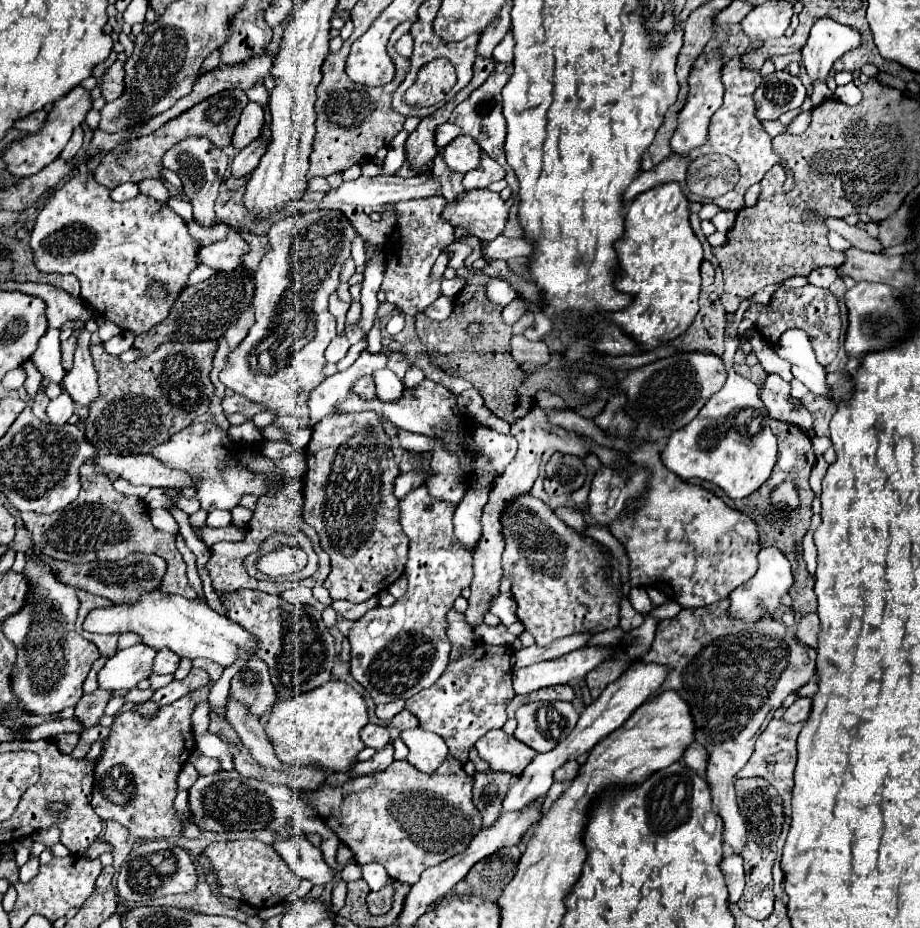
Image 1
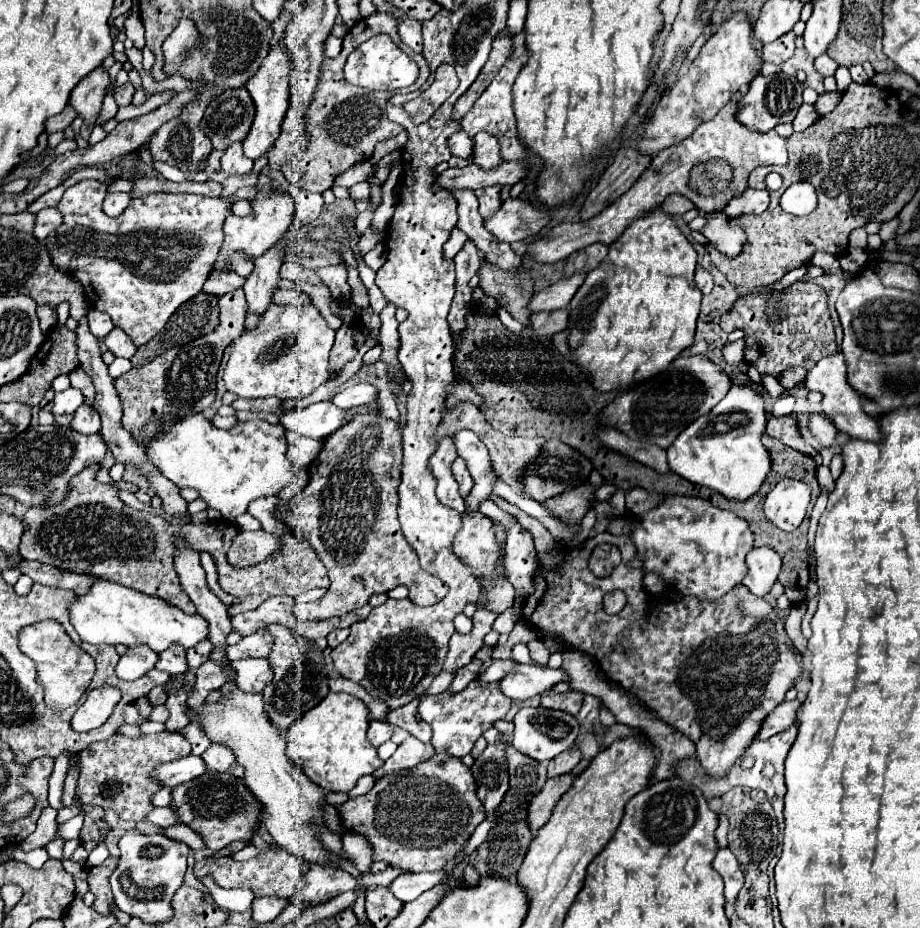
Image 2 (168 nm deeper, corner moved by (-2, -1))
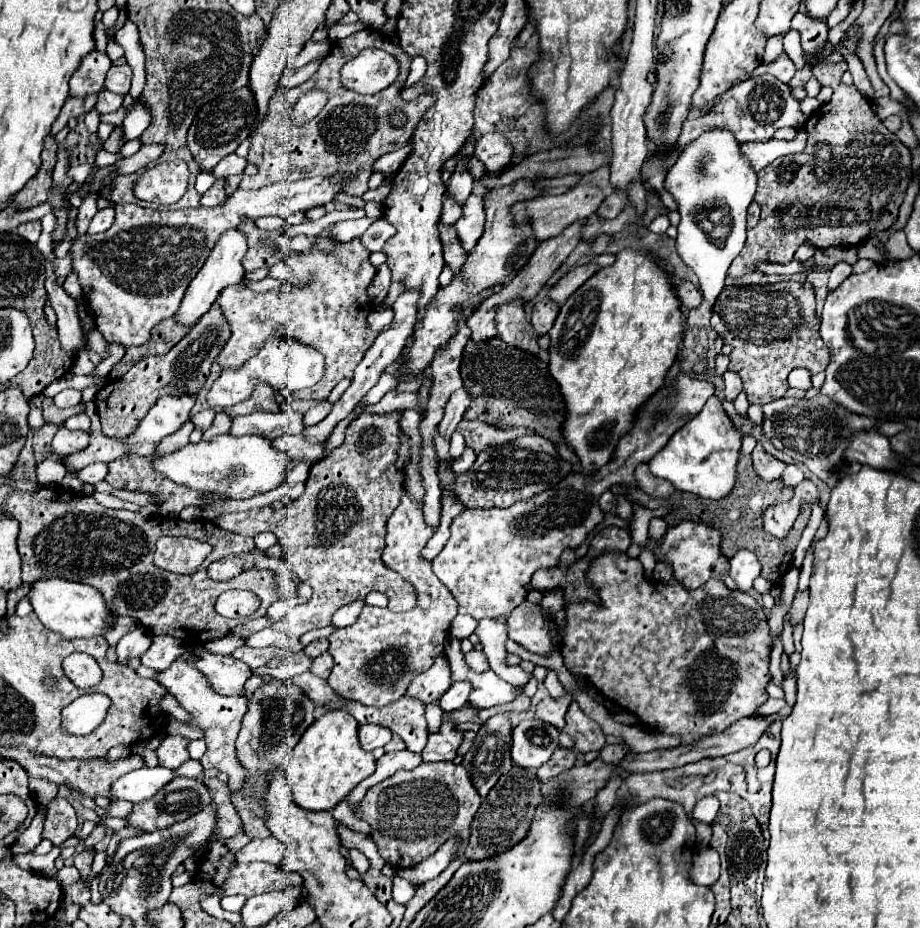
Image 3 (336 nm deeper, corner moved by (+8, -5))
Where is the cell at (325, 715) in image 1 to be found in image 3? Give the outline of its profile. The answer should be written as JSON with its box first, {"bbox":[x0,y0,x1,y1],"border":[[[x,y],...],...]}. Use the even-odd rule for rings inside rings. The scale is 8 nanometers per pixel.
{"bbox":[283,710,376,810],"border":[[[346,710],[324,712],[300,738],[290,762],[283,768],[292,790],[292,800],[304,810],[332,810],[354,786],[376,770],[376,758],[364,752],[358,742],[358,722]]]}

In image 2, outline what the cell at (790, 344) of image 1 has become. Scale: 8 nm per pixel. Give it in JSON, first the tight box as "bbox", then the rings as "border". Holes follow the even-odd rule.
{"bbox":[804,354,880,442],"border":[[[832,354],[832,356],[816,362],[816,366],[812,366],[804,378],[804,388],[816,390],[822,394],[822,410],[834,422],[834,426],[838,430],[846,432],[852,438],[860,438],[860,440],[868,440],[868,442],[880,440],[880,430],[878,430],[876,420],[862,410],[860,394],[856,394],[856,390],[852,390],[852,386],[848,386],[846,364],[844,364],[842,354]]]}

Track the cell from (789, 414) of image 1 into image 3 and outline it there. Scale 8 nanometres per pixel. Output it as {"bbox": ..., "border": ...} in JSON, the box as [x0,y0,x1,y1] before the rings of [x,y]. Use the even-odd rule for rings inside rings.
{"bbox":[752,444,786,482],"border":[[[756,444],[754,452],[752,452],[752,464],[754,464],[754,472],[764,480],[764,482],[772,482],[778,480],[782,470],[786,468],[786,464],[774,460],[772,456],[768,456],[760,444]]]}

